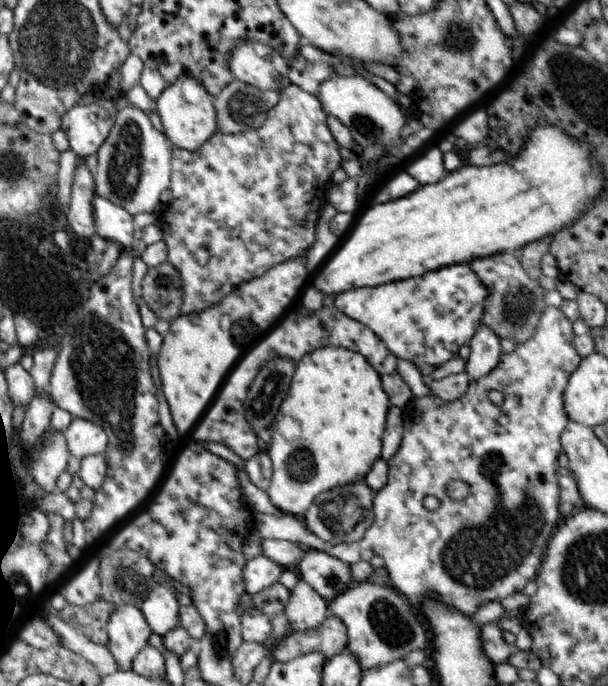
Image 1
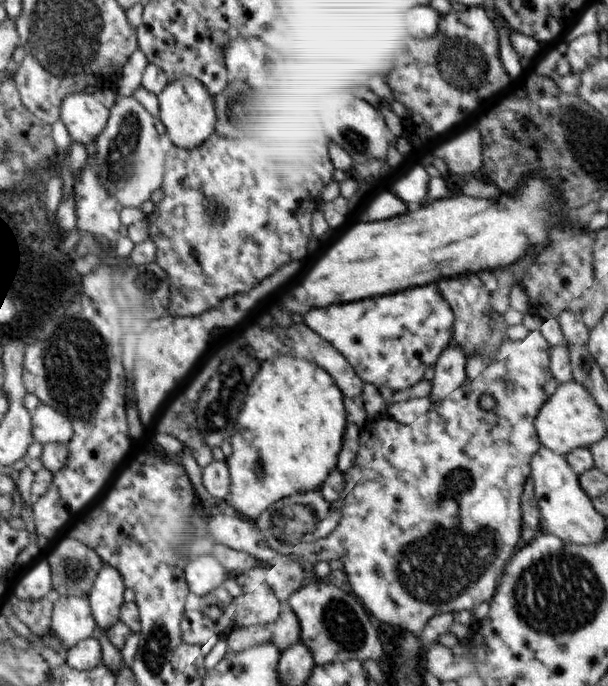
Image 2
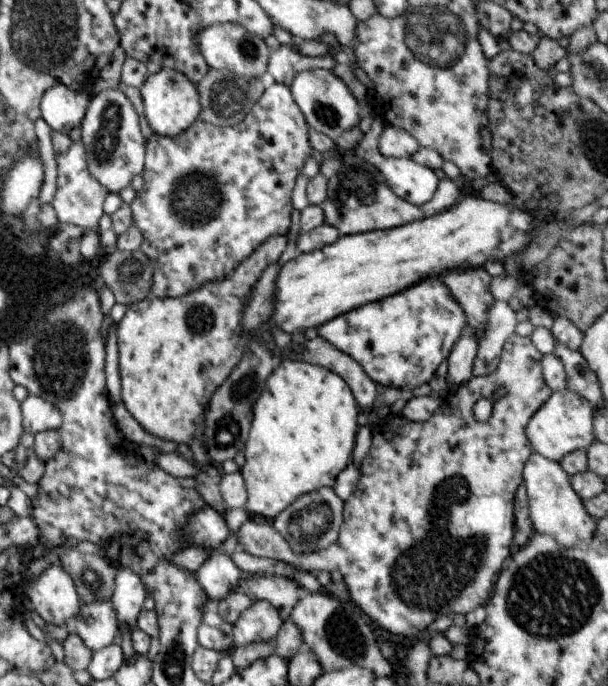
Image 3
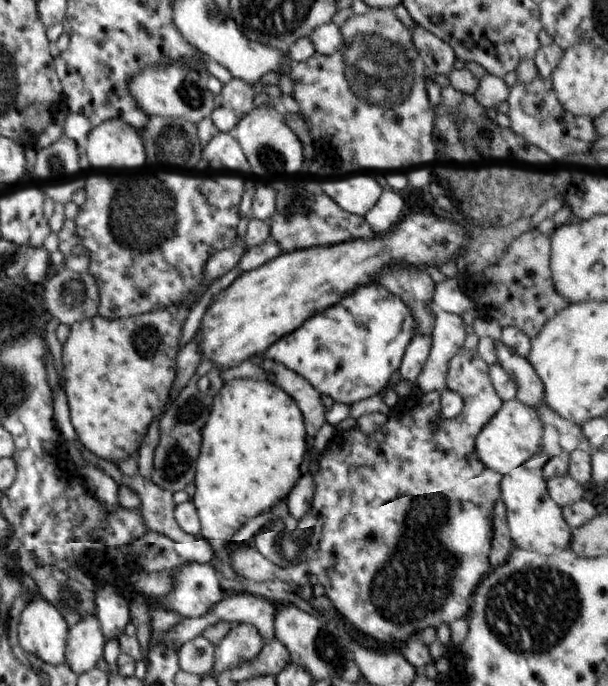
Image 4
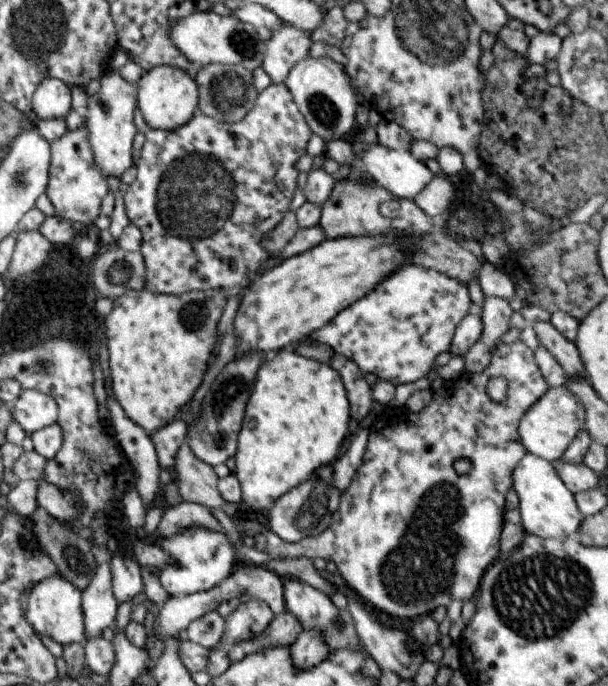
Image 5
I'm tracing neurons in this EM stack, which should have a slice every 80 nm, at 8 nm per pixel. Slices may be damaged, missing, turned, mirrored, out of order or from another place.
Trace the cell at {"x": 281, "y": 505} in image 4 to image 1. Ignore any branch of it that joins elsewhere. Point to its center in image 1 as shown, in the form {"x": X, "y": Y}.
{"x": 343, "y": 515}

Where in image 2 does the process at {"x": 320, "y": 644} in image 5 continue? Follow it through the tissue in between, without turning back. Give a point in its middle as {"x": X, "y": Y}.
{"x": 295, "y": 665}

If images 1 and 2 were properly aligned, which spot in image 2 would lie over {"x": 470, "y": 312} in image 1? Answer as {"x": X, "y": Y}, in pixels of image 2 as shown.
{"x": 441, "y": 339}

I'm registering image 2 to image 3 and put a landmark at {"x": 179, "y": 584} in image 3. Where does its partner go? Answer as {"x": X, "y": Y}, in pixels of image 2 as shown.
{"x": 157, "y": 573}

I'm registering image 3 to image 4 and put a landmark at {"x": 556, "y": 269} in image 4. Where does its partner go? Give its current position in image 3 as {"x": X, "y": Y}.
{"x": 607, "y": 258}

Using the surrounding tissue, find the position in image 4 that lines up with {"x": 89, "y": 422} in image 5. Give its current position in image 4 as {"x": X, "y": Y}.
{"x": 43, "y": 450}

